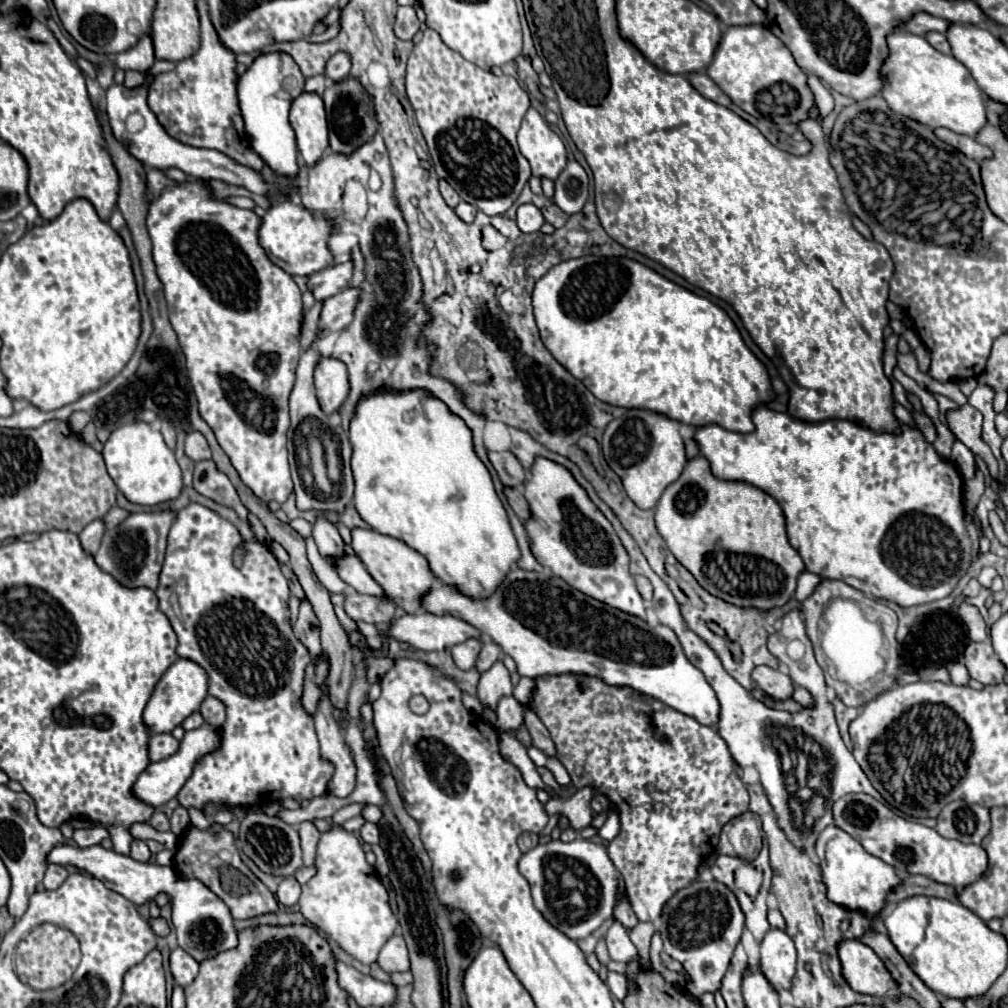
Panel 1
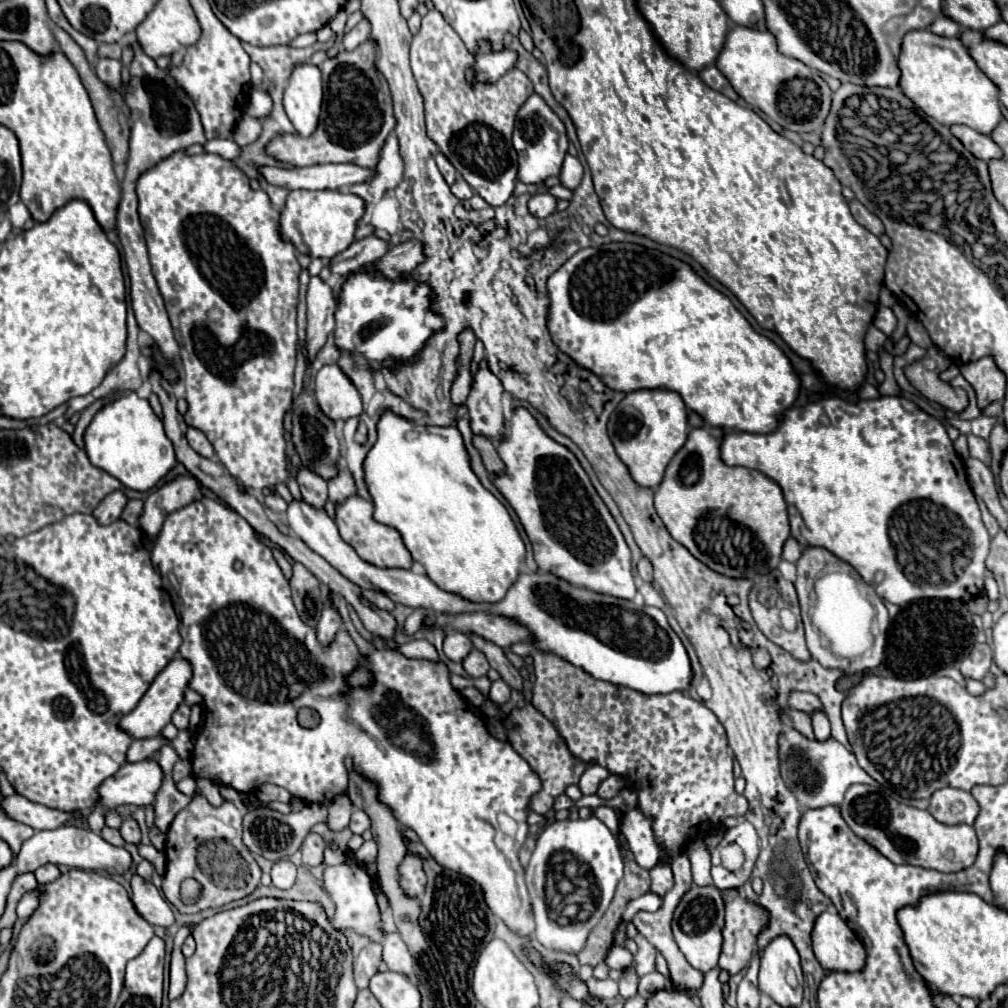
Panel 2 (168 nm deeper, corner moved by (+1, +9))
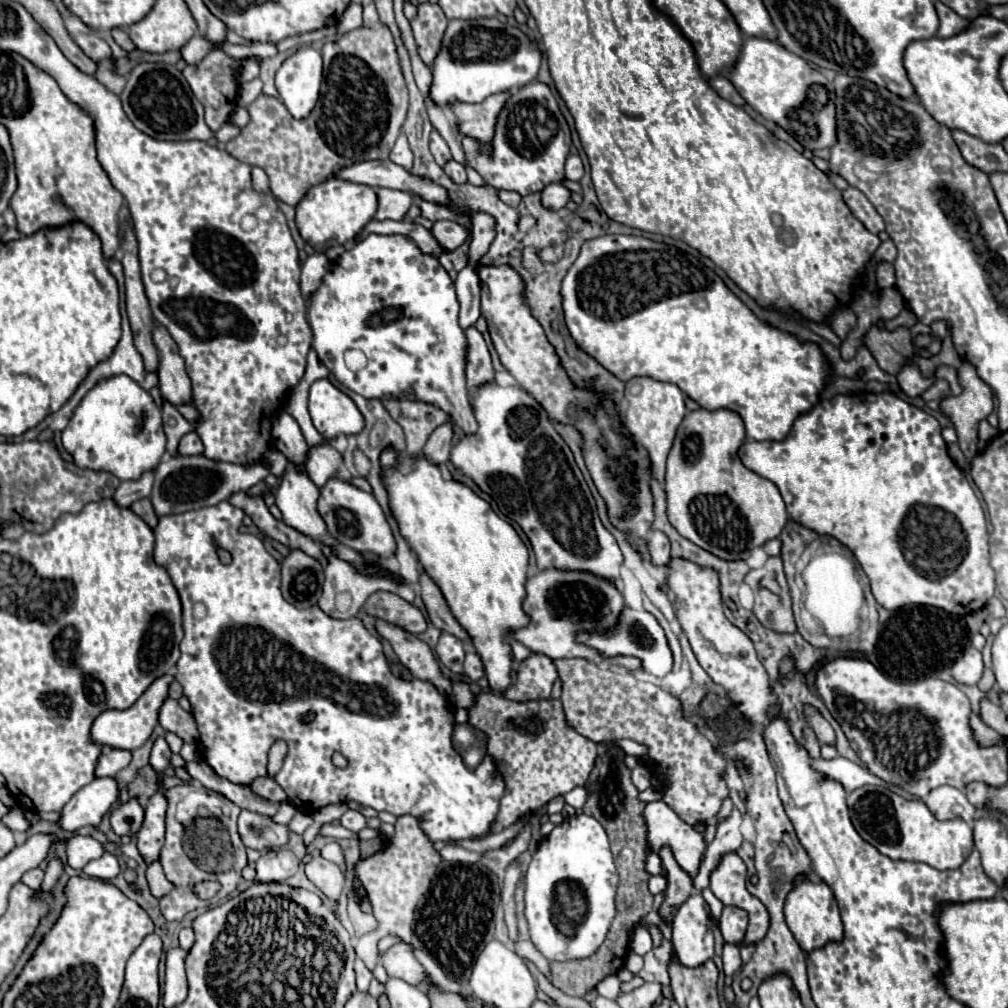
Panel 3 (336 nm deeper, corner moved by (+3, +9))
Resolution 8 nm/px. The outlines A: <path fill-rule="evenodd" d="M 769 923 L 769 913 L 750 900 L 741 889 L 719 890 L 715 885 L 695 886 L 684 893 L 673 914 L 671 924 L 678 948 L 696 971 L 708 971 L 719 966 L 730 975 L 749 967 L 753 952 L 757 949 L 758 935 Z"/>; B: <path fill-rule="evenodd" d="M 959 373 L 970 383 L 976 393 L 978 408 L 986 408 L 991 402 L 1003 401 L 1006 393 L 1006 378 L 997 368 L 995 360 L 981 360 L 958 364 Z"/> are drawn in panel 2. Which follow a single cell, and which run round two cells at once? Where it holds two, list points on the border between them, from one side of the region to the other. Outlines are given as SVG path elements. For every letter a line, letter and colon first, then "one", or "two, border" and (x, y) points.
A: two, border (720, 890), (724, 914), (721, 948), (717, 961), (719, 965)
B: one

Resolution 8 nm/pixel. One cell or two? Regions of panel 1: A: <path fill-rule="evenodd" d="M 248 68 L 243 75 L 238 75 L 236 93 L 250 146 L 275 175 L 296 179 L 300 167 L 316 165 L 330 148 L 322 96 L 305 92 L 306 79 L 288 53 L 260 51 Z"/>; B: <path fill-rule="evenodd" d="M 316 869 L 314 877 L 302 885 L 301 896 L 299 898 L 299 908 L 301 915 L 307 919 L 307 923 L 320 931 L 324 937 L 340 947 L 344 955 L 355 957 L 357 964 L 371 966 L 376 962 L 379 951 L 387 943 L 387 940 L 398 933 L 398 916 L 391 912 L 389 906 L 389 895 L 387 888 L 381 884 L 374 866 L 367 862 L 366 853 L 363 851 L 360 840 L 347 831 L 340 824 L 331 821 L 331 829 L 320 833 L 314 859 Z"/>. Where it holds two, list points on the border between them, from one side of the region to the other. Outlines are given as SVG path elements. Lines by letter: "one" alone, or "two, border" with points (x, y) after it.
A: two, border (304, 90), (291, 103), (288, 112), (288, 120), (294, 131), (299, 159), (303, 164)
B: one

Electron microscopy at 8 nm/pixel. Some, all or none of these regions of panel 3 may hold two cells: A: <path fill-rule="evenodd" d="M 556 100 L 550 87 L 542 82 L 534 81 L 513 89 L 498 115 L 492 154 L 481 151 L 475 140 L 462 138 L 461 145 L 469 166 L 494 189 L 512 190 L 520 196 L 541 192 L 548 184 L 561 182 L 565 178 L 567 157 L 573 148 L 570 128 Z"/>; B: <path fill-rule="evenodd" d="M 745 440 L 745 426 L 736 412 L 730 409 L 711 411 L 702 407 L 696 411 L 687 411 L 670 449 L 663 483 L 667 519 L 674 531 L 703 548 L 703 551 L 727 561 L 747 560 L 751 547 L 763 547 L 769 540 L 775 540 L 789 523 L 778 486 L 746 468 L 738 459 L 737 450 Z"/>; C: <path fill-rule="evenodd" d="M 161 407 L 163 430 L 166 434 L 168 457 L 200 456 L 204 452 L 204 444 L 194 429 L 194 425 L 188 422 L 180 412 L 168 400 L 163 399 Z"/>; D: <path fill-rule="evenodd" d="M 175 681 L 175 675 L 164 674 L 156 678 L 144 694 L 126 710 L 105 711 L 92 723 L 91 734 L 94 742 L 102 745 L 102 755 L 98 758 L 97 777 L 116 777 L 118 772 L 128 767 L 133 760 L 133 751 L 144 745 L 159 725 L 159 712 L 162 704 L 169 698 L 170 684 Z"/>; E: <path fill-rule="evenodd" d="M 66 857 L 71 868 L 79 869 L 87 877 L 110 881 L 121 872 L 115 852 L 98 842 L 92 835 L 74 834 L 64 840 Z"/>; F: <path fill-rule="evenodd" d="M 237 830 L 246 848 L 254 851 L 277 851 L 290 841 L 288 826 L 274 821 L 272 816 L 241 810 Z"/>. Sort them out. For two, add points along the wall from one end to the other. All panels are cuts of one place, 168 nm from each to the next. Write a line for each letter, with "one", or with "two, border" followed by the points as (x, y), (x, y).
A: one
B: one
C: two, border (194, 431), (188, 431), (179, 440), (177, 445), (177, 452), (179, 454)
D: two, border (103, 747), (111, 745), (132, 751)
E: two, border (106, 846), (103, 852), (98, 857), (92, 859), (82, 871)
F: one

